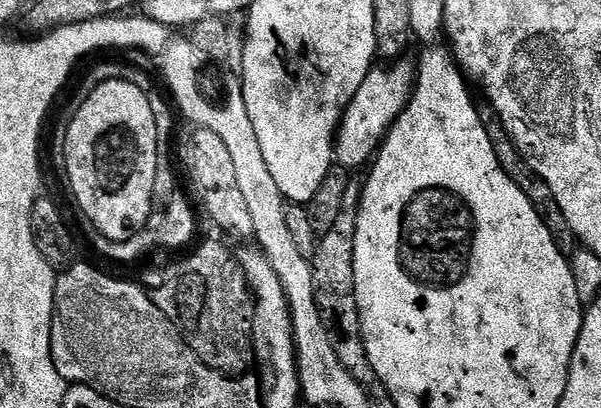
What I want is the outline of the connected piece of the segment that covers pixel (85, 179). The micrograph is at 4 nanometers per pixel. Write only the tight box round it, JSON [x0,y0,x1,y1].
[62,79,158,242]

